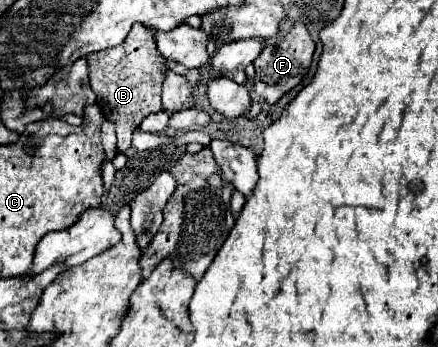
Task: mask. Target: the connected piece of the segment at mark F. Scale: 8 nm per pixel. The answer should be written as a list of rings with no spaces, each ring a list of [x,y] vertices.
[[[295,23],[283,39],[267,41],[265,49],[261,51],[261,57],[257,57],[257,61],[253,63],[257,95],[267,99],[267,103],[271,103],[271,105],[277,103],[285,93],[289,93],[293,87],[297,87],[303,81],[303,77],[307,75],[307,71],[311,67],[313,53],[315,53],[315,41],[311,39],[311,35],[303,23]]]

